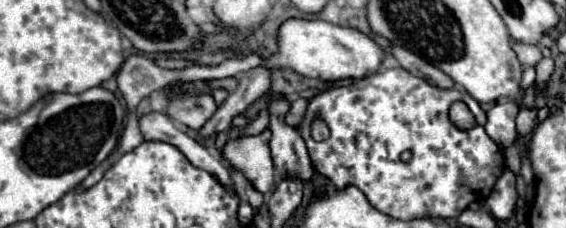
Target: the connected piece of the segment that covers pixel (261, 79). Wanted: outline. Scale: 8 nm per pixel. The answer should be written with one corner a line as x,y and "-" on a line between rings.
253,67
245,71
239,77
239,85
229,97
219,105
219,109
213,113
213,117
201,127
201,135
209,137
217,131
225,131
231,127
233,117
241,115
251,103
255,103
259,97
265,97
271,89
271,69
269,67

